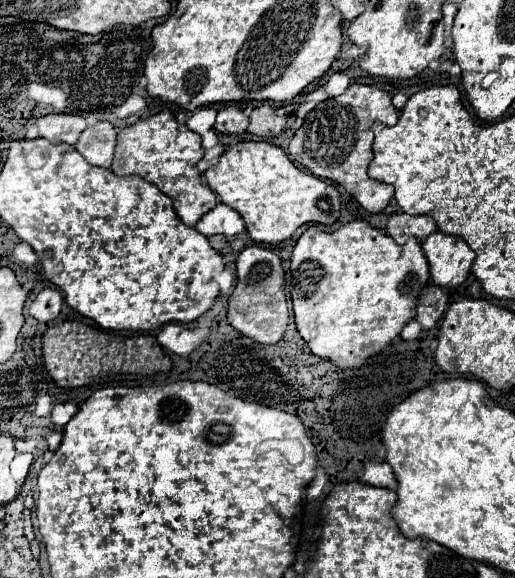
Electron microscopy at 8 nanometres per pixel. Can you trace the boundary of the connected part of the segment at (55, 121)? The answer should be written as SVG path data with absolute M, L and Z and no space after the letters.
M46 114L38 118L40 136L50 142L76 144L80 132L86 128L86 122L80 114Z

